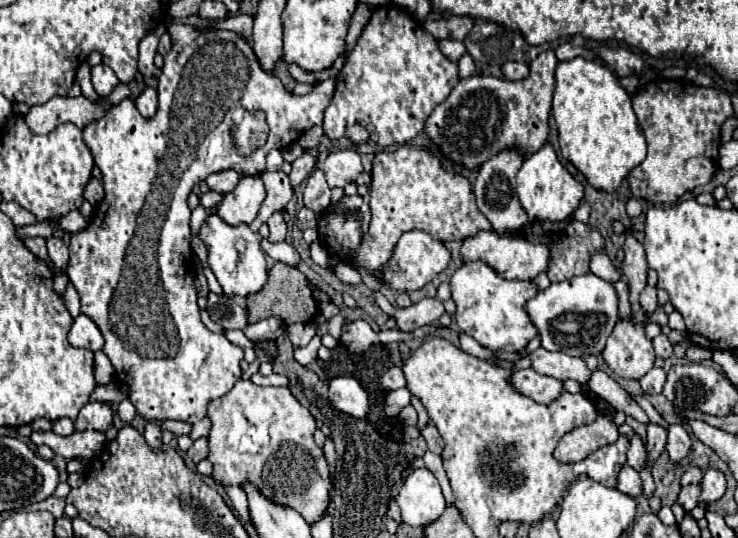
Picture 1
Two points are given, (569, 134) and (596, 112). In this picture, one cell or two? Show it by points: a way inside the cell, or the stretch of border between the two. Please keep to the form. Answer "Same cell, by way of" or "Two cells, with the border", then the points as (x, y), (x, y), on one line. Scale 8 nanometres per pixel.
Same cell, by way of (563, 132)

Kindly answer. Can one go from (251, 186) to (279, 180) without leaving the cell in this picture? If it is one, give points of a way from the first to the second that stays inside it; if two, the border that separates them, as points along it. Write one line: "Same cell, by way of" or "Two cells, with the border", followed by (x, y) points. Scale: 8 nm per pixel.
Two cells, with the border (248, 225), (256, 219), (262, 207), (262, 202), (266, 198), (266, 189), (260, 176)

